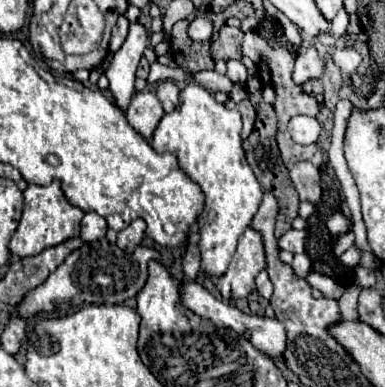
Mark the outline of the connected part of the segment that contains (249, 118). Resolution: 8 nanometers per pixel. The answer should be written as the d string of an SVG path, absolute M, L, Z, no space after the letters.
M241 101L241 103L233 105L233 107L243 115L243 133L241 133L241 137L247 139L251 135L251 131L253 131L253 125L255 125L255 115L257 115L255 107L249 101Z

